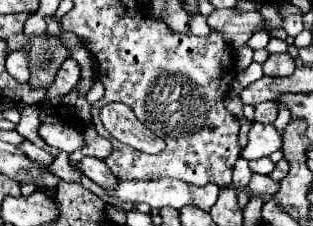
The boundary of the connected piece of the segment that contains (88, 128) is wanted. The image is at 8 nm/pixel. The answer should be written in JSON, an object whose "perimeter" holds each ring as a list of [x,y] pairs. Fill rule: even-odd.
{"perimeter":[[[89,122],[89,124],[79,124],[77,128],[79,128],[79,132],[83,134],[85,144],[83,144],[81,150],[75,150],[75,152],[69,154],[69,164],[71,164],[75,170],[79,170],[77,164],[79,164],[83,158],[87,158],[87,156],[93,156],[93,158],[105,160],[105,158],[113,152],[111,142],[109,142],[107,138],[101,138],[101,136],[95,132],[93,122]]]}

